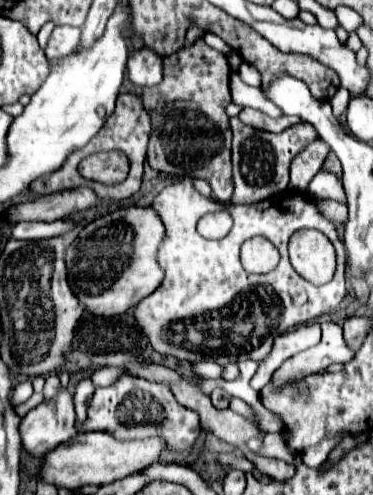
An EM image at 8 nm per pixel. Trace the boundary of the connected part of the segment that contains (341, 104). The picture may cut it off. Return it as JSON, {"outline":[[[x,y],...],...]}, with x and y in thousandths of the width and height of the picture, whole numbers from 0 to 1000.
{"outline":[[[906,176],[906,188],[885,200],[885,212],[890,212],[901,236],[917,236],[917,228],[933,216],[933,204],[938,204],[938,184],[922,180],[922,176]]]}

